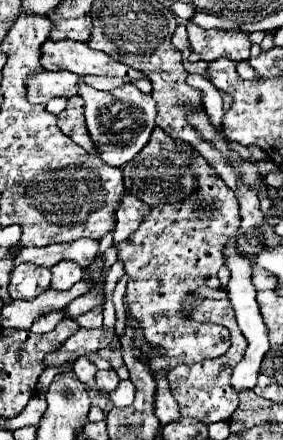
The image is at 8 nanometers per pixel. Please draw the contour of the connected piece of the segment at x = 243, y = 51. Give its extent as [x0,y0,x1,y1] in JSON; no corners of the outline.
[187,24,249,62]

